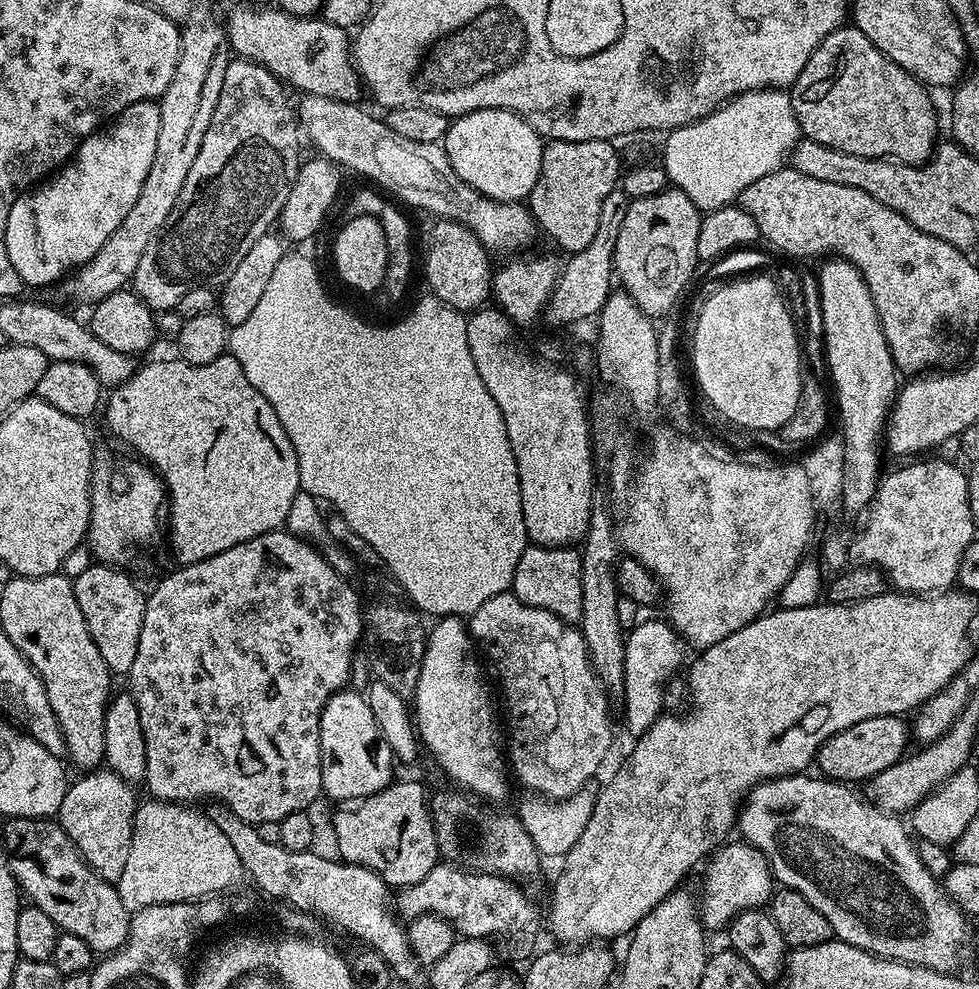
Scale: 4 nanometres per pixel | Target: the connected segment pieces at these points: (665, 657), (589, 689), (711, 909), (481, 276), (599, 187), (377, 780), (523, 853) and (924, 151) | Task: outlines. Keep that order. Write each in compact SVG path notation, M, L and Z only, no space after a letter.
M641 619L627 633L624 642L624 694L622 697L622 703L624 703L624 728L632 735L632 738L641 736L662 715L662 709L665 707L664 693L668 687L668 682L679 673L676 671L680 667L682 667L681 669L685 667L684 651L686 651L686 645L680 639L678 633L672 629L672 625L668 623L667 619L643 620Z
M511 591L482 602L482 606L467 617L466 627L479 651L481 648L488 655L500 679L500 692L508 711L506 756L515 779L517 776L529 788L529 793L539 794L549 801L565 801L568 796L575 795L588 784L587 780L599 770L612 748L610 697L592 668L588 643L579 627L550 614L550 610L522 602Z
M725 842L711 853L704 872L704 885L698 891L700 922L705 929L727 929L731 920L751 908L763 909L772 899L774 877L768 860L747 842Z
M437 219L428 239L428 253L424 256L424 276L428 279L431 295L438 297L444 304L457 310L475 310L485 303L484 299L492 296L492 278L494 264L491 264L490 253L480 245L480 240L465 224L459 220Z
M553 140L544 145L541 173L526 204L536 219L539 231L543 235L545 232L564 254L586 250L598 231L598 213L602 211L602 202L606 194L619 185L622 175L616 146L611 140Z
M341 690L328 699L320 715L320 786L332 800L359 802L393 783L394 757L363 695Z
M444 788L431 793L430 811L436 831L436 850L445 861L473 872L489 872L495 876L507 876L517 882L523 876L536 876L540 872L542 855L520 817L508 812L495 812L491 803L467 790Z
M841 26L832 31L819 46L814 50L814 54L810 54L810 58L806 62L806 66L802 70L802 74L798 74L796 83L791 85L790 95L792 97L792 109L796 115L796 121L800 127L801 133L807 139L814 142L822 142L822 146L830 146L842 150L846 154L858 154L859 156L874 156L877 158L891 158L901 164L923 164L932 159L934 149L937 147L936 140L936 108L932 105L929 89L920 81L915 80L906 70L902 70L902 66L898 66L890 58L886 58L886 54L882 54L882 50L878 50L878 46L874 46L874 42L870 42L870 38L866 38L866 34L862 34L862 30L858 30L855 26Z

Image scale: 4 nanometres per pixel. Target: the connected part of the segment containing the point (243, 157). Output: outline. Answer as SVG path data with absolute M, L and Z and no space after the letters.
M243 58L229 59L226 66L226 78L222 82L222 94L218 94L218 106L214 106L214 118L206 130L206 138L202 138L202 146L198 149L198 158L194 158L194 166L190 166L190 174L186 174L186 183L182 185L182 194L178 194L178 202L174 202L174 210L170 210L170 214L167 216L166 222L162 222L158 234L150 242L150 246L146 246L146 251L142 253L142 262L138 262L138 270L132 276L131 287L136 295L141 296L149 308L157 313L175 309L182 294L186 294L186 290L194 290L194 286L202 286L203 284L223 286L230 278L230 274L234 274L238 262L242 262L242 258L246 258L250 246L254 246L254 242L258 242L258 238L269 235L271 228L268 227L271 224L273 227L279 221L282 206L286 206L286 194L290 194L290 186L302 163L302 155L300 156L302 136L298 131L298 120L294 115L293 107L291 110L287 98L284 97L284 88L285 85L282 81L263 64L255 64L254 61Z

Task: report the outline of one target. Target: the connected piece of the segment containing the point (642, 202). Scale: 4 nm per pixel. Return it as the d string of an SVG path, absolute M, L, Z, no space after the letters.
M671 186L663 192L653 196L637 196L631 201L626 210L626 218L622 222L622 231L619 232L614 246L614 276L619 287L634 298L634 302L650 318L664 318L680 300L684 287L692 280L696 272L696 264L700 260L698 254L698 230L702 213L699 208L682 194L682 190Z

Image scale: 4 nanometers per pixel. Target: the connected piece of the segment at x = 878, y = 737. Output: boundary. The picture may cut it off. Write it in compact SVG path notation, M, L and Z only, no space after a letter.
M875 716L834 734L819 750L818 765L824 771L821 773L837 782L867 782L882 774L882 770L894 766L905 755L910 728L904 722L898 716Z

